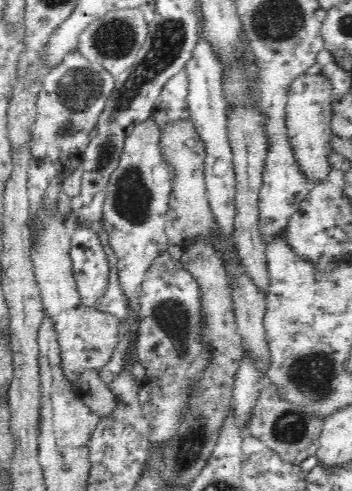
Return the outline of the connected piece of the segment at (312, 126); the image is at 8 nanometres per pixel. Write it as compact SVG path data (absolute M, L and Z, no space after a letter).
M320 72L311 77L306 74L299 76L291 84L287 96L286 127L295 159L299 161L303 175L315 179L317 183L327 181L327 176L333 169L328 163L329 154L334 151L330 144L334 136L331 131L333 92L332 85Z

